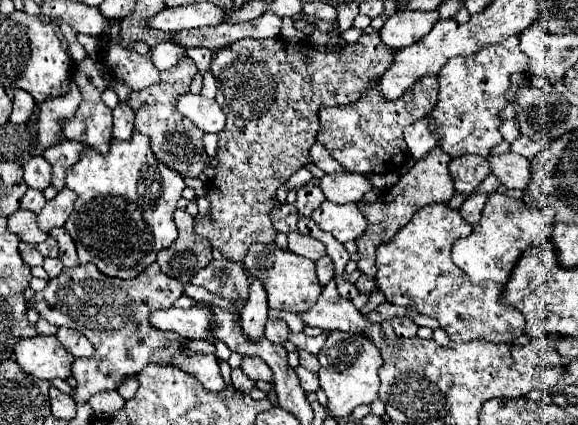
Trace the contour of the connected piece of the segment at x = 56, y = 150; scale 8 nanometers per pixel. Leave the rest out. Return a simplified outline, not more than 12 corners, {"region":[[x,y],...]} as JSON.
{"region":[[79,141],[49,147],[43,157],[53,167],[53,187],[65,187],[65,173],[85,149]]}

